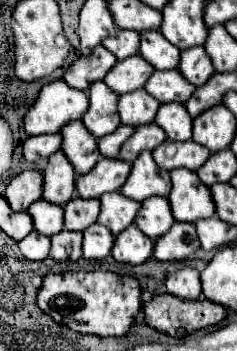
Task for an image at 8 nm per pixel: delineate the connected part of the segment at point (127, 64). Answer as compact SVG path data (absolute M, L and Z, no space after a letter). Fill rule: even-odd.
M132 55L128 59L122 59L118 61L112 71L106 73L104 77L104 83L118 95L124 95L124 93L130 93L130 91L136 91L136 89L142 89L144 83L148 81L148 77L152 75L154 67L144 61L140 55Z

